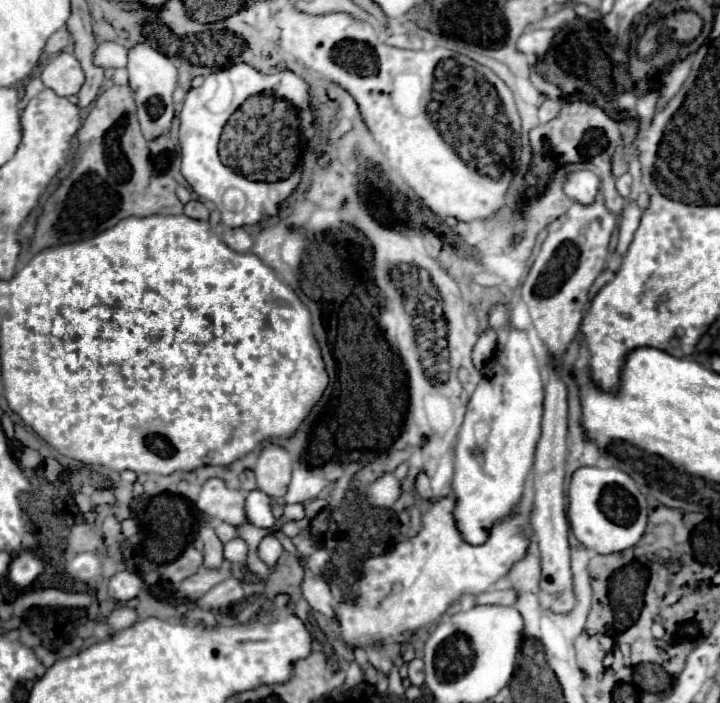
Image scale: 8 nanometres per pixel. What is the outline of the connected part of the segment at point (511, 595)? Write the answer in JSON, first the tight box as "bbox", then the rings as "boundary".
{"bbox":[476,589,518,605],"boundary":[[[492,589],[486,591],[482,595],[476,597],[476,603],[496,603],[496,605],[514,605],[518,599],[518,591],[516,589]]]}

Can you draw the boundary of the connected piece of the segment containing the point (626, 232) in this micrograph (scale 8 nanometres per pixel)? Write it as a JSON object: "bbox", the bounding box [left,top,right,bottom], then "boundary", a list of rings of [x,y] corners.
{"bbox":[616,203,640,255],"boundary":[[[628,203],[624,207],[624,213],[622,213],[622,219],[620,219],[620,231],[618,231],[618,247],[616,247],[616,255],[624,255],[632,237],[634,237],[634,231],[638,227],[638,221],[640,221],[640,209],[636,203]]]}

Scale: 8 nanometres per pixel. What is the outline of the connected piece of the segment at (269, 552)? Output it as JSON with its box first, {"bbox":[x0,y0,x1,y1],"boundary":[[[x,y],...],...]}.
{"bbox":[258,535,282,567],"boundary":[[[266,535],[266,537],[260,541],[260,545],[258,545],[258,555],[260,555],[260,559],[262,559],[268,567],[274,567],[274,565],[276,565],[280,553],[282,553],[282,545],[280,545],[280,541],[274,539],[272,535]]]}

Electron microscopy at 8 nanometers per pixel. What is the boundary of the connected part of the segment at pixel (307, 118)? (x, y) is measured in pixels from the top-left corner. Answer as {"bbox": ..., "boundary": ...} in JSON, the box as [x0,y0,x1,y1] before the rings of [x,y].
{"bbox":[180,63,320,227],"boundary":[[[238,63],[228,67],[214,69],[200,87],[190,89],[184,107],[180,113],[180,147],[182,147],[182,175],[188,181],[188,185],[198,193],[198,197],[212,201],[216,209],[222,215],[222,223],[228,227],[244,227],[244,225],[256,225],[260,221],[276,217],[282,209],[288,207],[290,195],[296,191],[302,171],[294,171],[288,179],[278,183],[256,183],[248,181],[242,175],[236,175],[224,163],[218,155],[218,139],[220,131],[226,125],[228,117],[254,93],[260,91],[272,91],[278,97],[286,97],[294,107],[300,111],[300,131],[304,139],[314,139],[320,135],[320,129],[314,121],[314,109],[310,105],[310,87],[308,83],[296,75],[294,71],[280,71],[272,75],[264,75],[258,69]]]}

